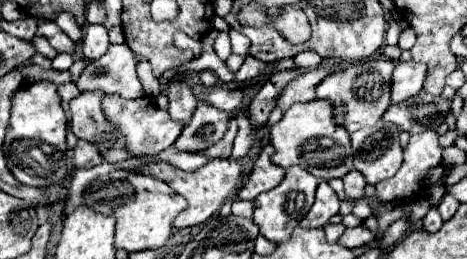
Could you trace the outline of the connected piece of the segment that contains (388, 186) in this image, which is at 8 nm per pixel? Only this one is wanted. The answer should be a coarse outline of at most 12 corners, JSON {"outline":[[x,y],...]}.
{"outline":[[436,131],[412,135],[400,171],[376,185],[380,201],[408,201],[440,165]]}

